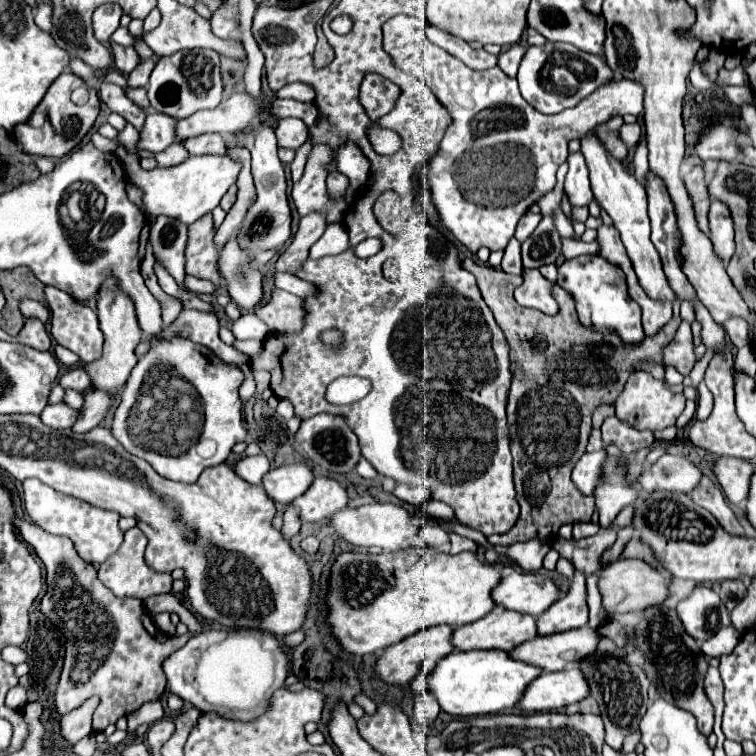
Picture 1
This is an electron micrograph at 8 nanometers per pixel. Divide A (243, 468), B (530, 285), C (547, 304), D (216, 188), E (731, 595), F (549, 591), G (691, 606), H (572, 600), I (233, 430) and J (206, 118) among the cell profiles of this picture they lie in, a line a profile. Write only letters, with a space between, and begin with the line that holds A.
A
B C
D
E
F
G
H
I
J

